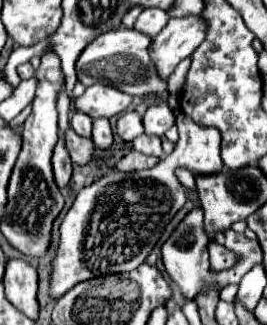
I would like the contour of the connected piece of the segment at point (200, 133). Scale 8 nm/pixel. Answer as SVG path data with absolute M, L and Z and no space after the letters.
M183 113L177 115L177 127L179 127L179 141L175 151L163 157L155 167L133 171L133 173L107 173L77 193L71 209L67 211L63 223L59 225L59 247L57 247L55 259L51 261L51 273L49 273L49 297L59 299L81 281L87 281L99 275L123 273L139 267L147 259L147 255L151 253L159 237L163 235L167 223L177 215L177 211L187 201L185 189L179 183L175 169L183 167L183 169L189 169L193 175L215 175L223 169L223 163L219 157L219 143L221 143L219 131L203 129L191 119L187 119L187 115Z

